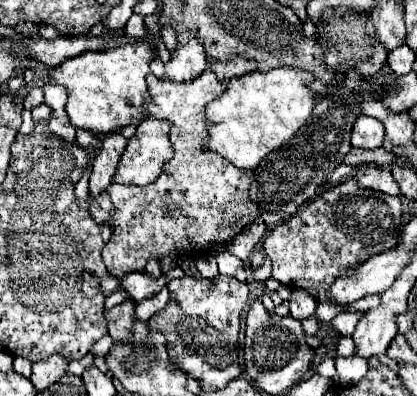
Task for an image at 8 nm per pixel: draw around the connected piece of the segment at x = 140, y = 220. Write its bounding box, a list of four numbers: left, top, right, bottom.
[102,68,258,278]

